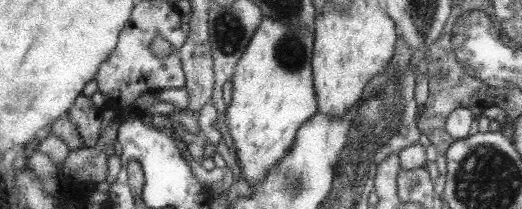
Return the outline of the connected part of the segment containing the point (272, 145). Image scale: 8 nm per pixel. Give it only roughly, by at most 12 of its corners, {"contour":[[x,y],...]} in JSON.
{"contour":[[264,16],[226,124],[251,187],[319,110],[315,33]]}

